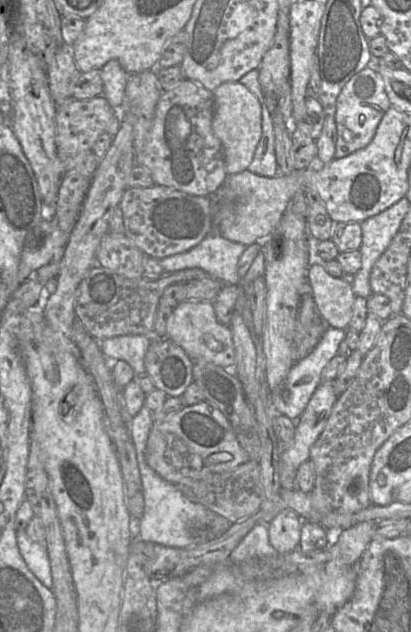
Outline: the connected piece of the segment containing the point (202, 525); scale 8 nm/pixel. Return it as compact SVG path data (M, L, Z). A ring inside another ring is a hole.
M143 405L130 421L130 435L136 449L144 498L144 511L139 520L139 538L168 547L187 548L205 538L220 536L232 523L205 506L189 500L176 485L162 479L146 463L144 452L152 426L153 415L146 405Z

